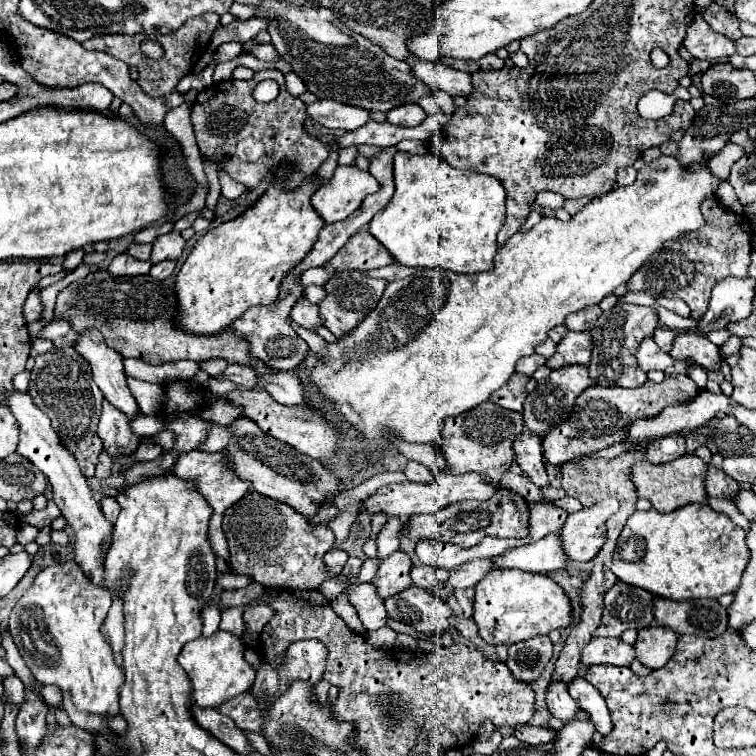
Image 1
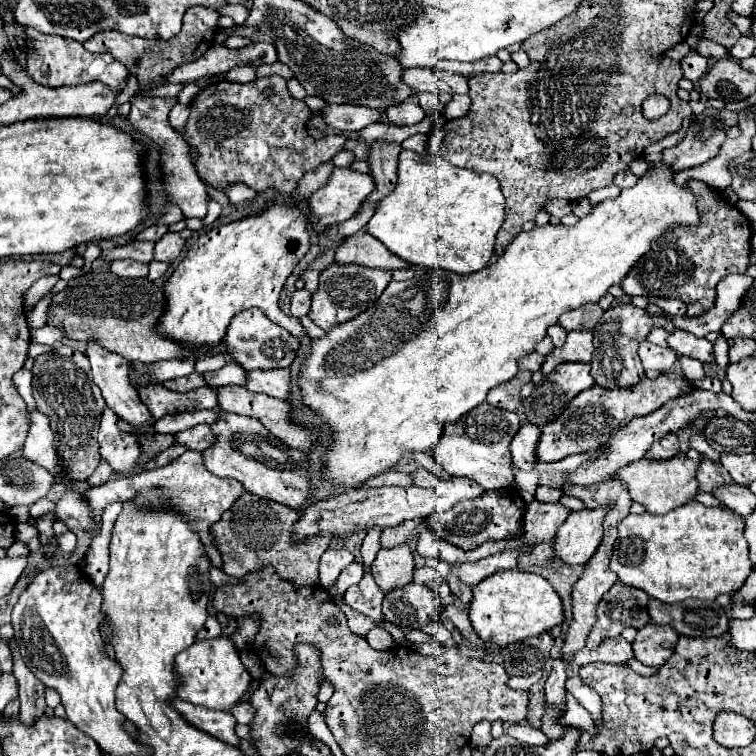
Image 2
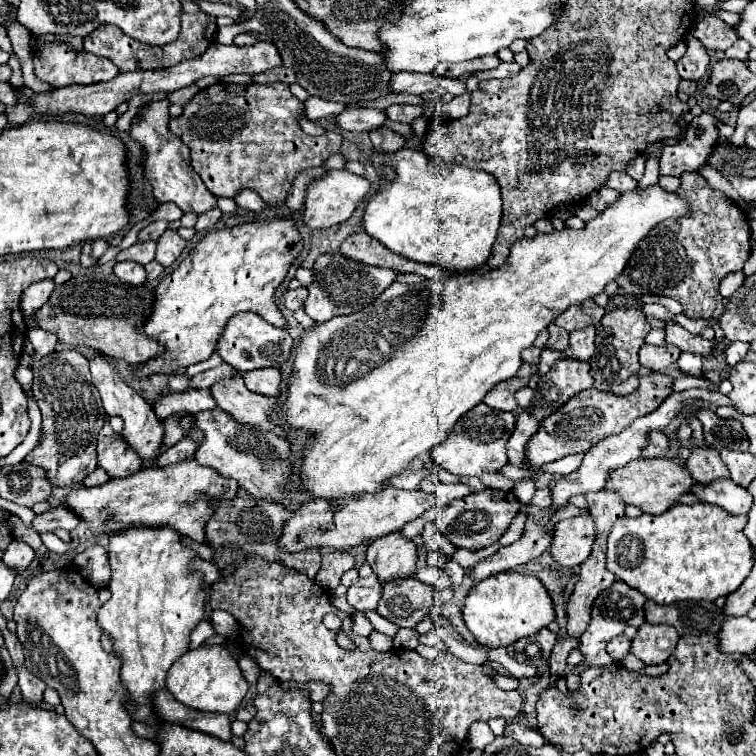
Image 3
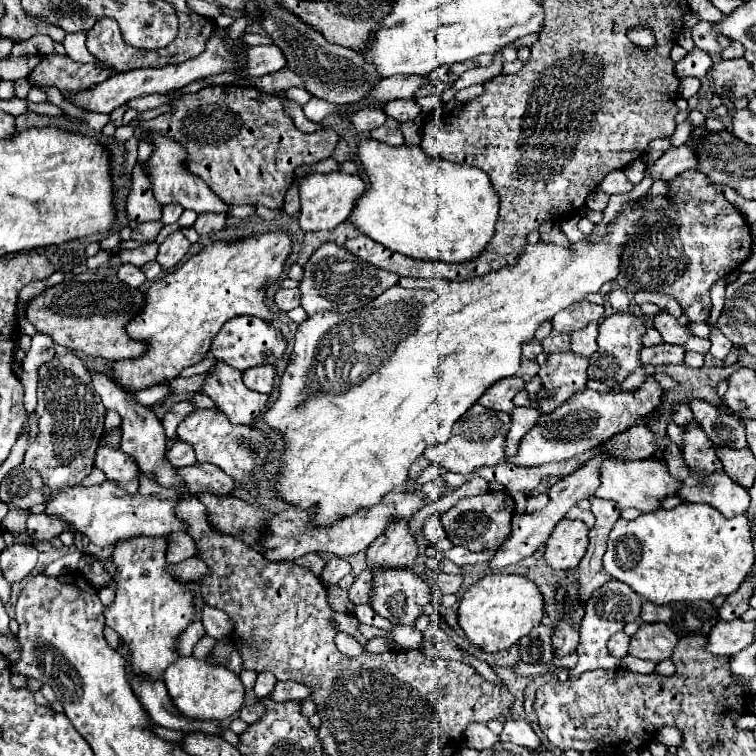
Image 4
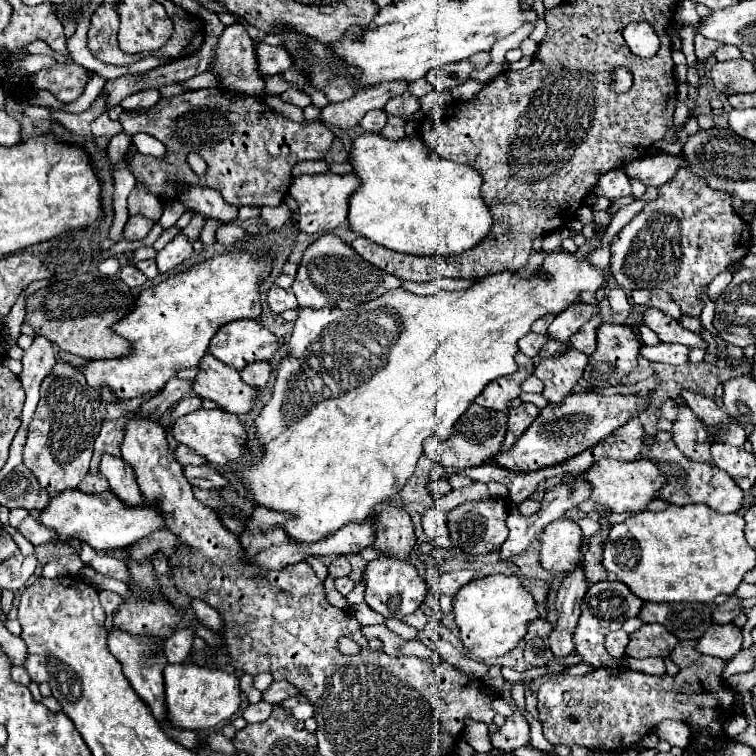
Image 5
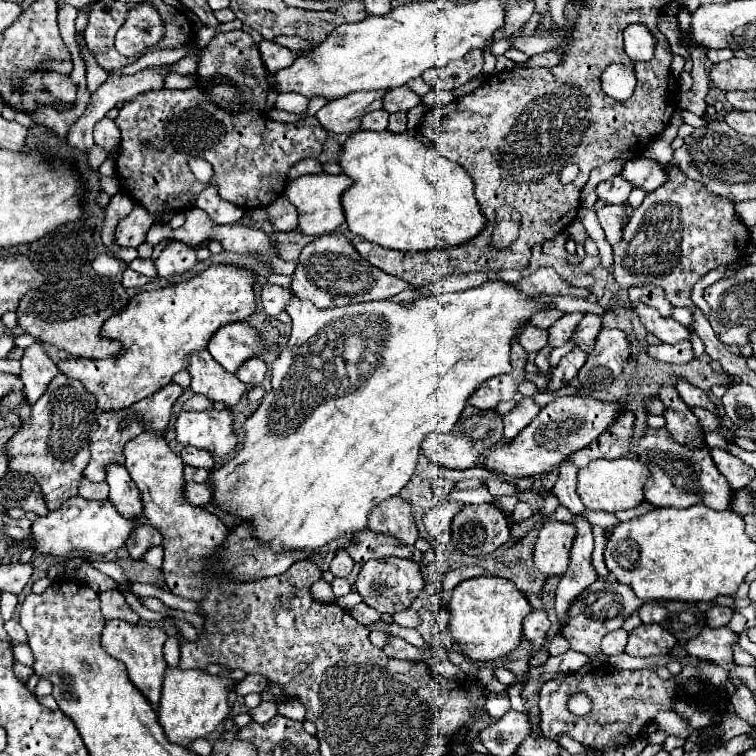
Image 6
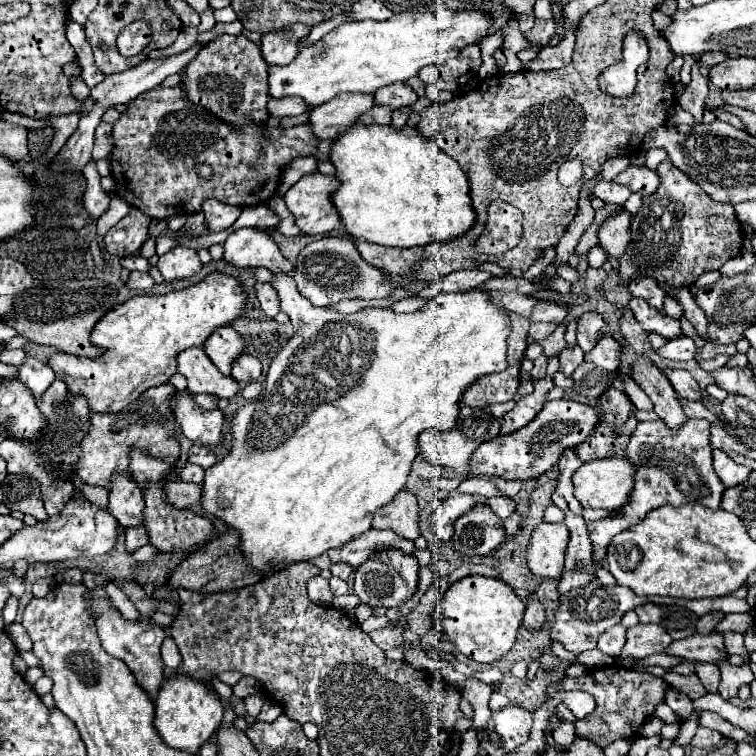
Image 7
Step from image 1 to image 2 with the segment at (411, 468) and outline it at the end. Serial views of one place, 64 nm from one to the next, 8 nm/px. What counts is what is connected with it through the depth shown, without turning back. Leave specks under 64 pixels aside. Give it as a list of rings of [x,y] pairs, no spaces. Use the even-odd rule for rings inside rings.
[[[418,468],[418,470],[414,472],[414,484],[416,484],[416,486],[422,486],[422,488],[432,488],[432,486],[438,484],[438,478],[436,478],[432,472],[428,472],[428,470],[424,470],[424,468]]]

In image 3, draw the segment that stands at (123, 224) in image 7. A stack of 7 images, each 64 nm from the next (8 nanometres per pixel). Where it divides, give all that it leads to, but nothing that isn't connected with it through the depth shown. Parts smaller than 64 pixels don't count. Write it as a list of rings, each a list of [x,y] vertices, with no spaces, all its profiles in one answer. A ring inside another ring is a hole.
[[[158,220],[158,222],[150,222],[146,228],[142,228],[138,232],[138,242],[146,242],[146,240],[158,240],[162,236],[162,232],[166,230],[166,222]]]

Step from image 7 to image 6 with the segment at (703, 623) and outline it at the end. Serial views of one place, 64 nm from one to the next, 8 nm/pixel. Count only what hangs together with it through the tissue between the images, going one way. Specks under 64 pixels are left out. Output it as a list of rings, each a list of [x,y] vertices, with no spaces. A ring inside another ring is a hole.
[[[714,606],[706,612],[706,626],[708,628],[720,628],[724,624],[728,624],[730,616],[732,616],[732,608],[720,608],[720,606]]]

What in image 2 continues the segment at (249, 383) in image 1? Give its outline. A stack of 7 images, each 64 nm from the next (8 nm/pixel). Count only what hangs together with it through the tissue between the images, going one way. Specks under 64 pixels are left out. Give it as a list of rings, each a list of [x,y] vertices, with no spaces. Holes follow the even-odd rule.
[[[228,362],[224,368],[214,370],[214,372],[206,372],[204,374],[204,382],[210,388],[216,386],[226,386],[226,384],[246,384],[246,370],[240,368],[236,362]]]

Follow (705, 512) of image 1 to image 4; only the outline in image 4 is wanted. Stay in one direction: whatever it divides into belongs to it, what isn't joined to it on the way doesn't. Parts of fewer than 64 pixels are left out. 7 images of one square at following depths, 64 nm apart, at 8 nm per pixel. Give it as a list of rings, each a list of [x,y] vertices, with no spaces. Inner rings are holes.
[[[678,504],[672,510],[656,510],[640,514],[636,520],[618,520],[608,538],[608,550],[604,554],[606,572],[628,584],[640,598],[654,604],[670,602],[694,602],[714,600],[716,596],[728,596],[738,590],[754,566],[752,538],[746,516],[724,518],[710,504]]]

